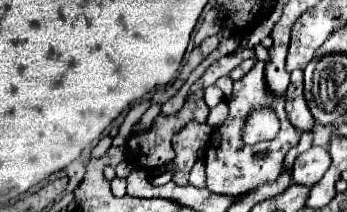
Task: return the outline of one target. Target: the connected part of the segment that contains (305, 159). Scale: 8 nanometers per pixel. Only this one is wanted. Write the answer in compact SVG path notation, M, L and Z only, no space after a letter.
M311 146L307 152L303 152L295 160L291 180L295 184L313 186L313 184L317 184L323 178L323 174L327 172L329 164L331 164L331 156L327 154L327 148Z

